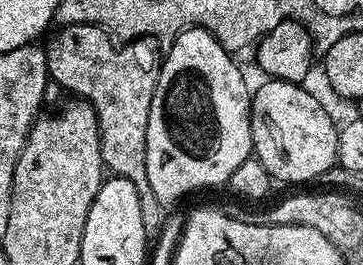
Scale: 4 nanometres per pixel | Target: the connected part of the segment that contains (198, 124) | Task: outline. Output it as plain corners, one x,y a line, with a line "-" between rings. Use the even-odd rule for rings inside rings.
185,29
164,53
158,71
156,91
148,115
148,183
163,207
181,199
193,189
206,189
209,185
225,186
232,171
252,155
254,144
250,134
251,90
230,58
229,48
217,42
206,29

